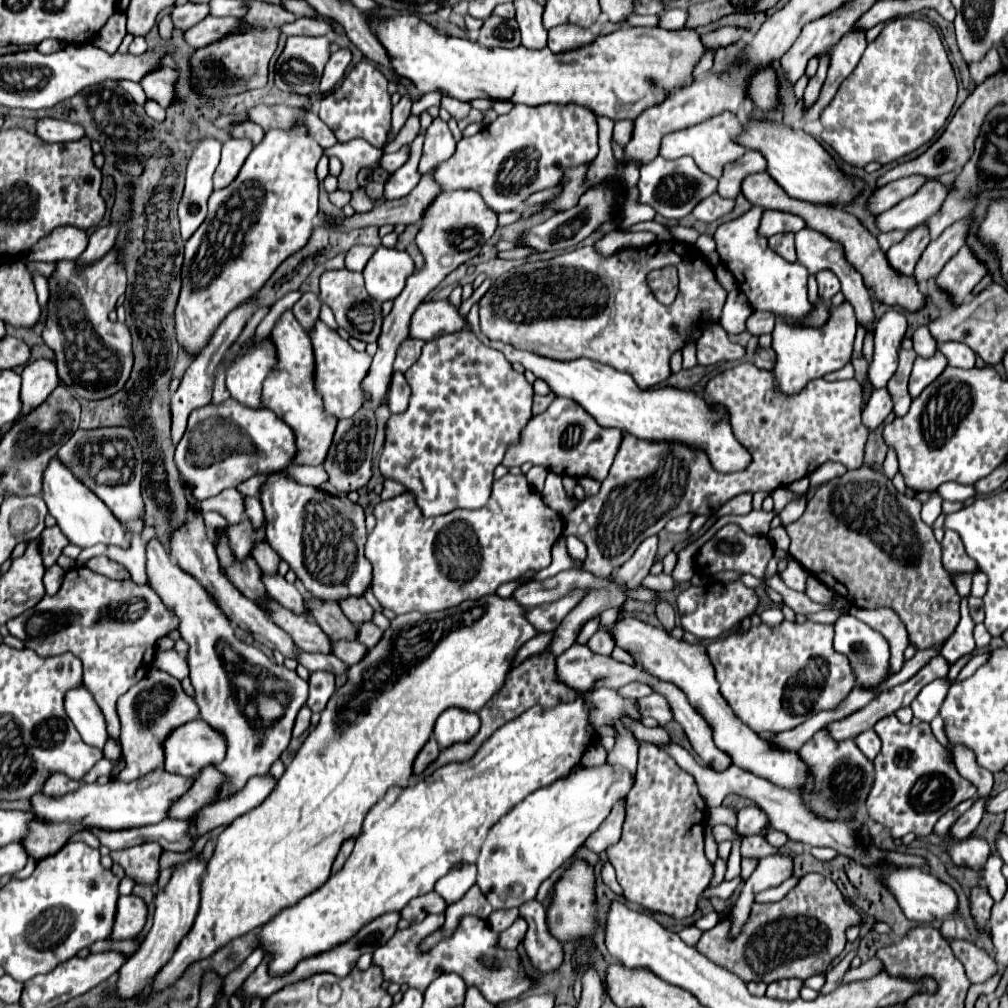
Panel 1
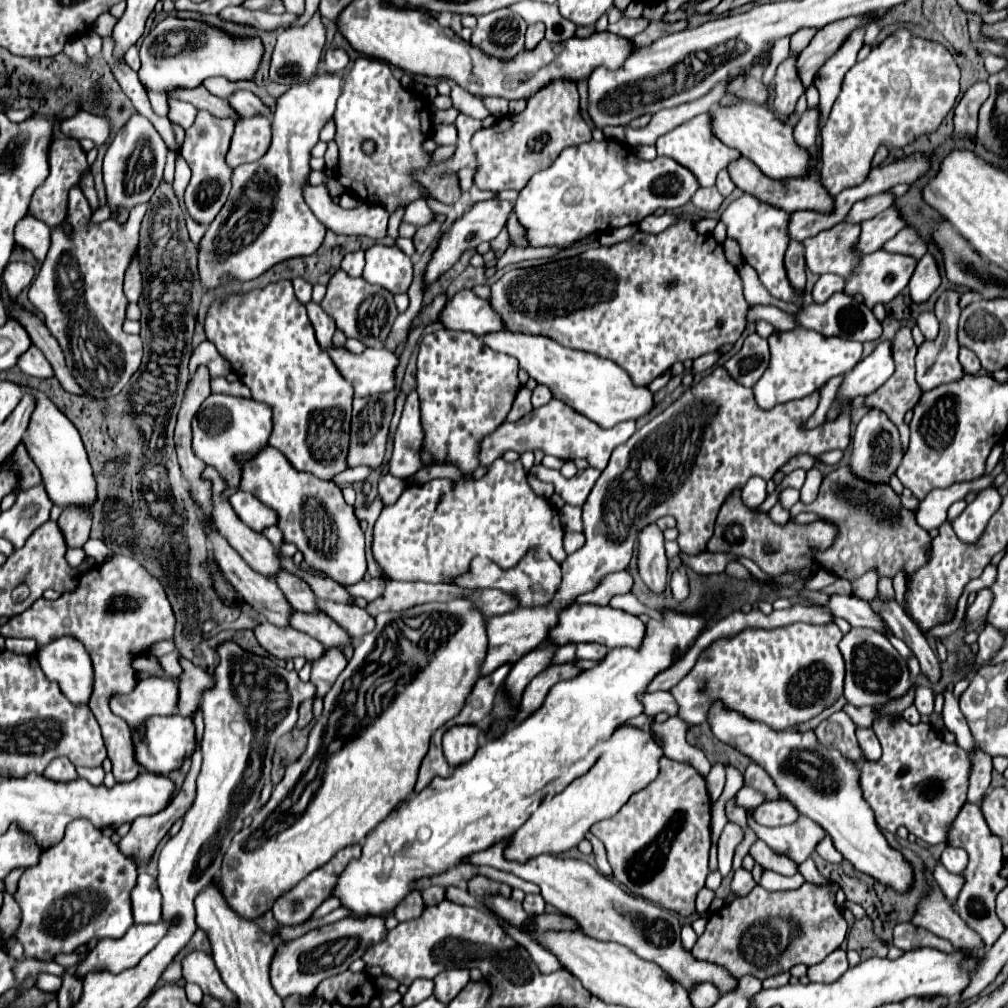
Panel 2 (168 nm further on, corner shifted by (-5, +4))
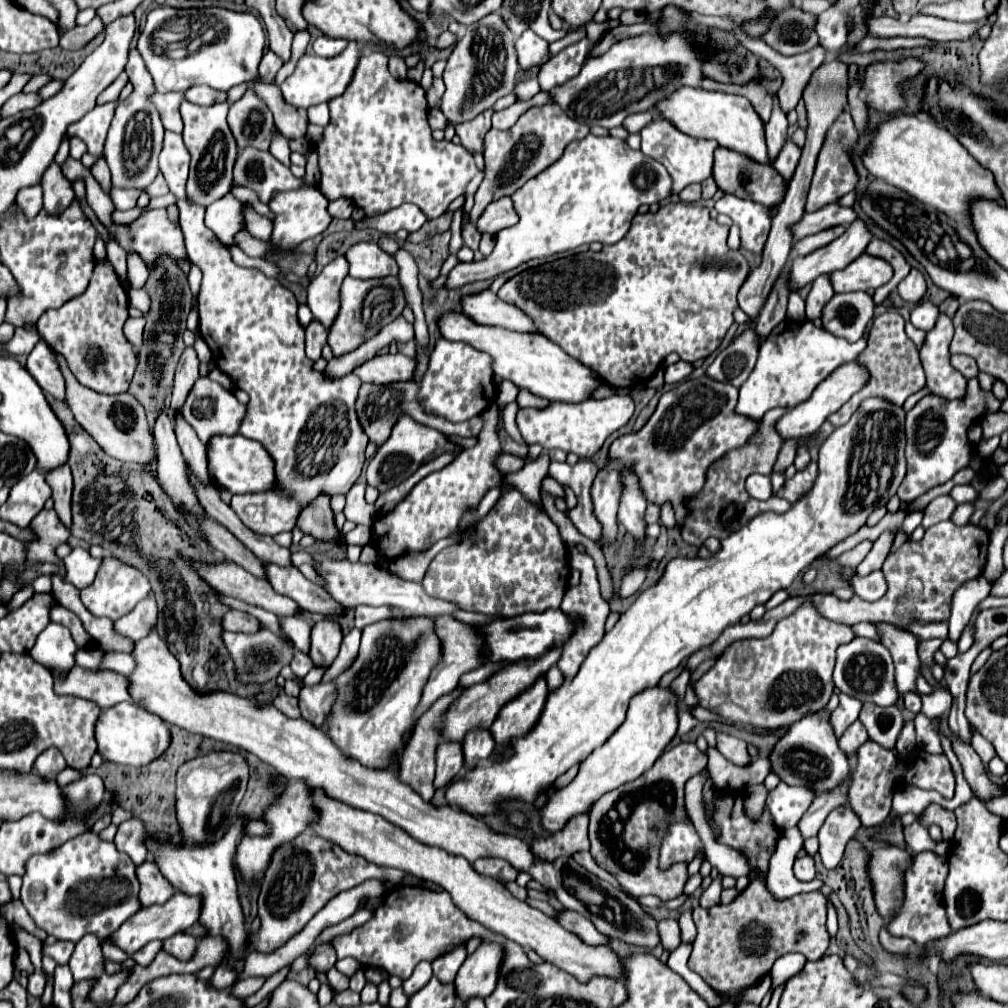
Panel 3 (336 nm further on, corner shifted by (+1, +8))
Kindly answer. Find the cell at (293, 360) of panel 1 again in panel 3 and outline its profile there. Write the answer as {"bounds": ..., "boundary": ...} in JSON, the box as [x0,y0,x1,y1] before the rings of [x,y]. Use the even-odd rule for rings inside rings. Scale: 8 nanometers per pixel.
{"bounds":[160,132,368,536],"boundary":[[[164,132],[164,144],[160,152],[160,172],[176,196],[176,204],[180,208],[180,226],[184,232],[186,252],[190,260],[202,270],[202,286],[200,286],[200,324],[198,330],[204,342],[212,350],[214,364],[224,370],[236,388],[244,390],[250,396],[248,414],[242,422],[240,434],[252,440],[262,442],[262,446],[272,452],[276,462],[278,488],[262,494],[242,494],[232,496],[230,508],[238,514],[238,518],[256,534],[274,536],[284,530],[292,530],[300,508],[306,506],[316,494],[346,494],[352,484],[358,480],[364,466],[364,450],[368,438],[360,430],[360,422],[356,422],[356,390],[360,388],[360,378],[354,374],[346,374],[342,378],[330,378],[324,372],[314,370],[314,362],[304,352],[304,326],[298,322],[298,302],[296,296],[282,286],[278,280],[266,278],[256,268],[240,268],[230,260],[226,248],[214,238],[212,230],[204,224],[204,208],[188,202],[186,196],[186,180],[188,180],[188,162],[190,154],[182,142],[182,136],[176,132]]]}

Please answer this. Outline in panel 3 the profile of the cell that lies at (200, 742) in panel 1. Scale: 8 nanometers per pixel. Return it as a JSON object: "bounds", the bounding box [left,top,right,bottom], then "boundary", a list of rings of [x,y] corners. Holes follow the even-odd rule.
{"bounds":[96,702,172,766],"boundary":[[[122,702],[100,712],[100,718],[96,722],[96,742],[98,752],[110,762],[124,766],[148,766],[168,750],[168,746],[172,744],[172,736],[168,722],[160,720],[160,716],[136,704]]]}

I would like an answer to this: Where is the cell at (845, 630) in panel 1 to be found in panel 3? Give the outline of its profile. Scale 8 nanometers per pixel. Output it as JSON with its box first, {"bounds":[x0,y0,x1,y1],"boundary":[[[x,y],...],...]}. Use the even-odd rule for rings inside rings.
{"bounds":[834,636,900,706],"boundary":[[[856,636],[852,642],[838,646],[834,684],[840,692],[860,702],[874,702],[878,706],[894,706],[900,698],[896,690],[896,680],[894,680],[894,662],[888,648],[876,640],[862,638],[862,636]]]}

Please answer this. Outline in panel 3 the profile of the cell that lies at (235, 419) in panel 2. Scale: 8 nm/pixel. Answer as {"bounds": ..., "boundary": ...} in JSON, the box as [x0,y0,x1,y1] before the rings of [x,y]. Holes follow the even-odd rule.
{"bounds":[182,378,246,446],"boundary":[[[200,378],[200,382],[196,382],[196,386],[192,388],[192,394],[188,394],[188,400],[182,408],[182,414],[186,418],[186,422],[194,428],[194,432],[198,434],[198,438],[204,442],[204,446],[210,444],[212,436],[234,436],[240,430],[240,424],[246,416],[246,404],[238,402],[236,396],[222,388],[220,384],[212,382],[210,378]]]}

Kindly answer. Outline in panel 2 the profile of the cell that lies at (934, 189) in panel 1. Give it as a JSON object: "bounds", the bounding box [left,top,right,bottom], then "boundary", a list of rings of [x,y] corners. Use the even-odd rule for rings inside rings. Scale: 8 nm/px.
{"bounds":[854,208,904,256],"boundary":[[[888,208],[882,214],[874,216],[872,220],[862,222],[860,224],[862,232],[860,232],[860,238],[854,246],[856,254],[866,256],[866,254],[880,250],[884,246],[884,242],[894,238],[902,228],[904,228],[904,222],[902,222],[896,208]]]}

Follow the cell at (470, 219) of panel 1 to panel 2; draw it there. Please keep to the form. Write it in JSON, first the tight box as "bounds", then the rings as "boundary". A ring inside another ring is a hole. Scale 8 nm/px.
{"bounds":[426,200,512,284],"boundary":[[[498,200],[476,202],[462,218],[458,218],[458,220],[454,222],[452,228],[438,240],[438,248],[436,248],[432,260],[430,260],[428,268],[426,268],[426,284],[432,284],[440,274],[444,274],[448,268],[452,268],[452,266],[460,260],[462,252],[474,250],[480,242],[490,242],[490,240],[494,240],[494,238],[500,234],[500,230],[506,226],[506,220],[508,220],[510,212],[512,212],[512,202],[508,202],[508,200],[502,200],[502,202],[498,202]]]}

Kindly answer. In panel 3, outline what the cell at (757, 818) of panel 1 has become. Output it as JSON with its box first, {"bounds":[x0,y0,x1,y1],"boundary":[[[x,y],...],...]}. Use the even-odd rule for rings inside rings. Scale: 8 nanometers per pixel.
{"bounds":[766,782,812,830],"boundary":[[[780,782],[772,792],[768,792],[766,808],[772,814],[776,828],[788,830],[796,826],[812,800],[812,790],[804,790],[804,786],[784,786],[784,782]]]}

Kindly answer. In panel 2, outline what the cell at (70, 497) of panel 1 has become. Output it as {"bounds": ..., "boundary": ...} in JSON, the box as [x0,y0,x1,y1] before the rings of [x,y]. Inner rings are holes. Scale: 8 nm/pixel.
{"bounds":[22,386,96,508],"boundary":[[[22,386],[22,390],[24,394],[32,394],[36,400],[36,408],[30,416],[22,444],[28,456],[38,466],[50,500],[62,508],[68,504],[90,508],[96,500],[96,482],[92,478],[92,466],[88,462],[88,454],[84,450],[84,444],[76,426],[46,398],[46,394],[30,386]]]}

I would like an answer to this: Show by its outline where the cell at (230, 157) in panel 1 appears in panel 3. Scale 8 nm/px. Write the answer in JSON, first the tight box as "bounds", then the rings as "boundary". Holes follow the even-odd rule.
{"bounds":[228,90,274,150],"boundary":[[[252,90],[230,106],[228,126],[236,138],[238,150],[244,150],[246,146],[268,150],[270,130],[274,126],[272,112]]]}

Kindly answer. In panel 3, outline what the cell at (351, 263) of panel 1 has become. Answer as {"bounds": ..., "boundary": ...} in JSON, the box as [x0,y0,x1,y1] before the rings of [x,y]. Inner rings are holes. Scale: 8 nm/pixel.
{"bounds":[308,256,348,328],"boundary":[[[344,256],[332,260],[324,270],[310,280],[308,286],[308,306],[316,320],[320,320],[326,328],[336,318],[336,310],[340,308],[338,290],[342,280],[348,276],[348,260]]]}

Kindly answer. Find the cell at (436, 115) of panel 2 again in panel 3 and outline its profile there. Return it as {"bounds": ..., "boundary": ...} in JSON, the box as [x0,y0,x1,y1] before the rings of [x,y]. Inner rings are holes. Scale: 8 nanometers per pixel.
{"bounds":[440,12,520,124],"boundary":[[[498,12],[480,18],[466,28],[466,34],[460,38],[460,42],[454,46],[452,56],[448,58],[444,70],[446,92],[442,96],[440,110],[454,124],[476,118],[480,112],[492,108],[498,98],[514,90],[518,70],[520,66],[514,52],[514,36],[508,30],[504,18]]]}

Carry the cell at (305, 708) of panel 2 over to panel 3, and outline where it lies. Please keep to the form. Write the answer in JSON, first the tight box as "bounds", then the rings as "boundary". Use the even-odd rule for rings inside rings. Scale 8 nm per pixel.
{"bounds":[274,694,300,718],"boundary":[[[280,694],[274,702],[274,706],[286,714],[288,718],[300,718],[300,710],[298,710],[298,698],[294,696],[286,696],[286,694]]]}

